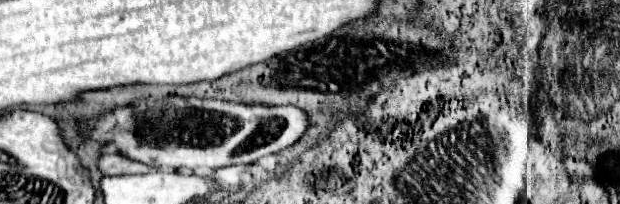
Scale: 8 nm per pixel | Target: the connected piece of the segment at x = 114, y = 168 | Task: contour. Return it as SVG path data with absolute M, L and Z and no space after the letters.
M120 153L114 155L102 155L98 161L98 167L104 175L134 175L134 173L148 173L152 167L144 165L140 161L128 159Z

